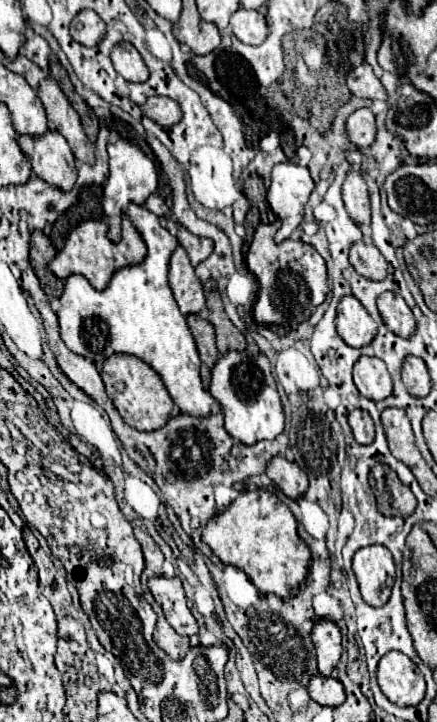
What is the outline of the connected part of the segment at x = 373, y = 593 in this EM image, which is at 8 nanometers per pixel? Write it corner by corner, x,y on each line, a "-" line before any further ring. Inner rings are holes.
382,544
360,548
352,558
360,594
370,606
382,606
390,598
394,584
394,562
390,550

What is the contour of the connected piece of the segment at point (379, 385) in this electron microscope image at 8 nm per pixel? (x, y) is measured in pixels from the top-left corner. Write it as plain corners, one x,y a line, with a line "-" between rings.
360,356
354,364
354,384
362,396
370,400
384,400
392,394
392,378
386,364
374,356

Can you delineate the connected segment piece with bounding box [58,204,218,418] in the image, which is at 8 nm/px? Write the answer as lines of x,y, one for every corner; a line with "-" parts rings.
130,204
126,214
148,246
144,262
118,270
102,292
94,290
84,276
70,276
60,296
60,338
72,352
94,364
104,362
112,354
132,354
142,358
158,372
180,412
206,418
218,404
202,388
198,350
186,318
180,314
168,286
168,264
178,240
162,228
158,218
144,206

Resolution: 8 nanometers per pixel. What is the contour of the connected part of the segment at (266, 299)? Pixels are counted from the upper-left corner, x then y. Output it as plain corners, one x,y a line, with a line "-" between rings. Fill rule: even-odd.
279,219
268,224
261,223
256,228
246,256
246,264
260,284
258,300
254,304
254,318
258,324
266,326
292,326
304,322
310,318
314,308
324,302
328,292
322,256
302,240
284,240
282,244
276,244
274,236
280,225

